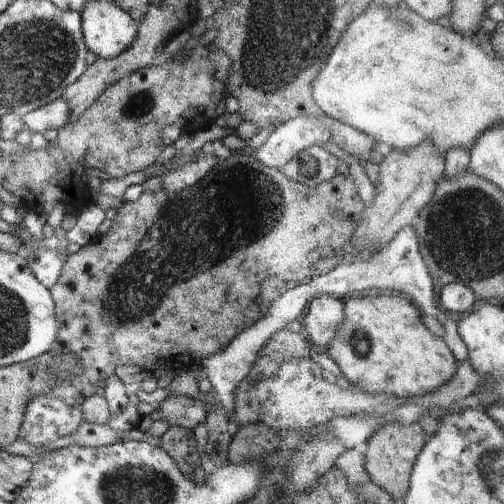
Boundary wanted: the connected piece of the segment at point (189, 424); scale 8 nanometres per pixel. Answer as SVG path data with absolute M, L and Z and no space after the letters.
M169 394L156 411L149 414L155 420L164 420L170 425L178 425L191 431L199 424L205 424L207 403L186 395Z

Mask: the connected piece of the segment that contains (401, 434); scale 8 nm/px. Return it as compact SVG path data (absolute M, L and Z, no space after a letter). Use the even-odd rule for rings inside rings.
M390 421L378 427L374 434L366 441L365 469L370 480L390 493L392 498L404 498L409 489L411 472L427 440L425 432L420 428L418 422L412 424Z

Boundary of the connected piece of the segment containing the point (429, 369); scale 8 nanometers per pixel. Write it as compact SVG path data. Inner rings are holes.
M365 293L349 296L344 300L344 320L327 346L327 353L341 370L341 374L362 393L394 393L397 397L423 395L435 391L459 367L455 356L443 338L432 334L423 321L423 314L412 302L400 296Z

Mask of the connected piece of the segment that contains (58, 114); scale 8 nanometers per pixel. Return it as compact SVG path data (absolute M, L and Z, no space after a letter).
M62 96L49 102L38 110L22 116L24 127L33 132L44 133L46 130L59 130L70 120L70 105Z

